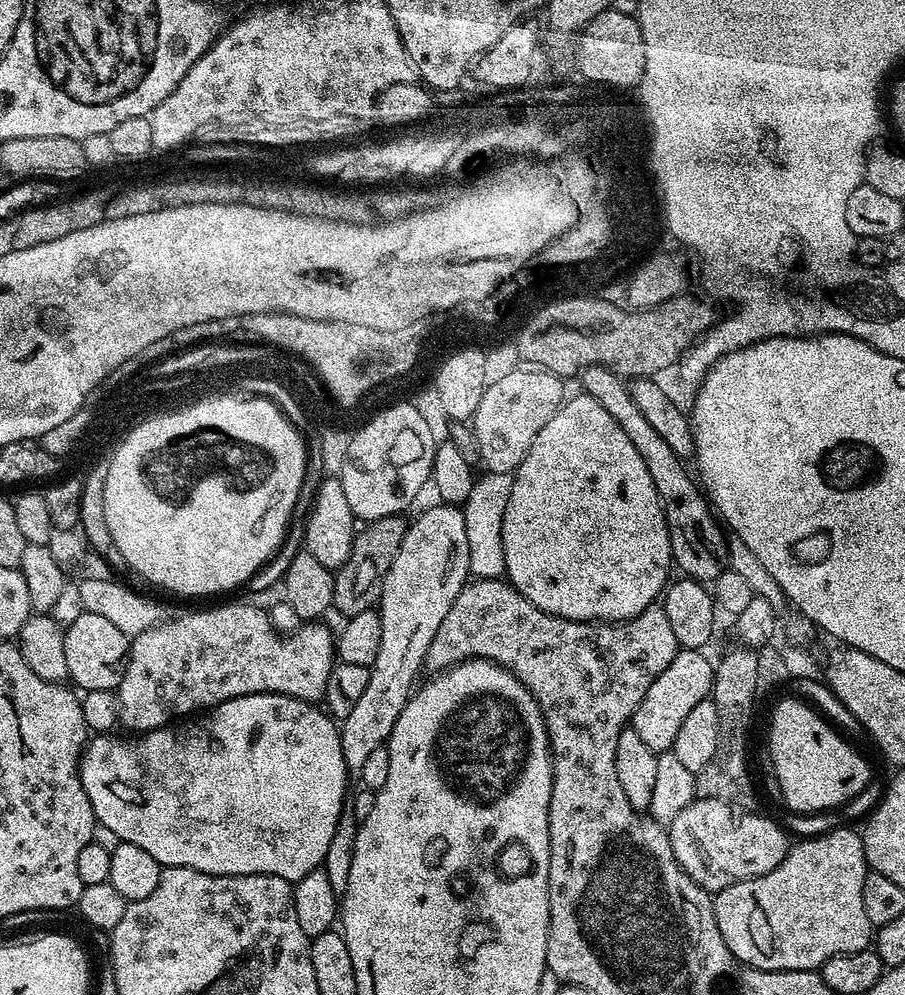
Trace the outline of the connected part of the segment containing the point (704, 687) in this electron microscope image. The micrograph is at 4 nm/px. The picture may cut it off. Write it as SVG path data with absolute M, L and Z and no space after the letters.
M700 650L677 651L674 662L646 690L646 698L638 706L632 716L631 727L635 728L638 738L657 754L667 753L674 746L674 738L678 738L678 730L682 722L690 715L690 710L698 706L698 702L709 699L713 690L714 664L704 657Z

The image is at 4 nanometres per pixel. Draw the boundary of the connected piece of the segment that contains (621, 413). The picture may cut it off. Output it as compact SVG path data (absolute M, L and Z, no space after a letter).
M598 363L592 364L580 372L578 382L584 387L581 388L583 395L594 398L594 402L598 402L598 406L602 406L602 410L606 410L606 414L610 414L610 418L614 418L618 426L622 426L622 434L630 438L634 450L638 450L638 458L646 462L646 470L650 470L650 482L654 482L656 492L660 495L664 518L668 522L675 567L681 568L685 577L701 582L715 582L726 568L728 540L724 536L725 529L710 511L705 493L693 477L693 481L688 477L688 472L684 469L685 461L674 454L666 438L662 438L662 434L658 434L658 430L654 430L654 426L646 422L646 414L638 410L638 402L634 402L629 387L610 368Z

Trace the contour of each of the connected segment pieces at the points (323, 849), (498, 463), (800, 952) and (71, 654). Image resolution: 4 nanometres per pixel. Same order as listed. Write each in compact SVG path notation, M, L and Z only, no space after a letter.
M259 692L253 696L239 696L233 700L227 700L221 704L217 704L215 708L211 709L209 718L205 724L197 726L193 732L171 732L171 727L165 726L157 728L156 731L141 735L136 738L136 741L128 740L123 744L120 740L111 740L113 737L108 734L100 734L95 737L87 745L86 751L80 761L80 781L90 798L90 806L94 810L97 821L105 824L110 830L114 830L114 834L118 834L118 838L126 844L133 844L134 846L142 846L142 850L146 850L146 854L154 854L154 858L161 866L171 866L173 868L193 868L199 872L209 872L215 876L249 876L250 874L258 874L259 872L266 872L274 876L281 876L283 880L295 882L301 880L306 874L310 874L315 868L323 865L326 854L330 850L330 842L334 842L334 832L340 821L340 815L346 810L346 796L344 800L344 791L348 788L348 776L350 777L350 769L346 758L342 754L342 742L340 741L340 730L337 721L332 721L327 716L327 711L319 712L316 709L315 703L307 700L296 700L292 696L281 696L270 692Z
M528 370L532 372L508 372L491 381L482 394L482 402L478 402L478 410L472 416L470 427L474 435L475 451L478 453L478 460L489 472L515 473L516 467L522 462L522 458L530 450L538 430L550 422L550 418L566 399L564 393L565 381L552 372L543 370Z
M844 826L848 828L833 827L827 832L822 832L800 840L791 845L788 853L784 856L784 861L777 868L770 870L761 876L755 876L749 880L738 882L734 886L726 886L726 890L715 893L712 905L714 906L714 914L718 922L718 930L722 930L722 938L726 942L726 946L732 952L733 957L737 961L741 960L741 965L749 968L761 968L762 970L774 970L781 972L782 970L816 970L820 965L825 964L830 958L834 958L838 954L854 954L855 952L863 952L873 943L874 929L870 918L866 918L866 909L862 906L862 886L866 882L869 874L868 859L864 853L864 837L859 831L856 832L855 827Z
M83 611L67 625L64 634L68 680L84 692L119 689L124 677L129 643L129 637L125 636L122 630L118 630L118 626L112 625L107 618Z

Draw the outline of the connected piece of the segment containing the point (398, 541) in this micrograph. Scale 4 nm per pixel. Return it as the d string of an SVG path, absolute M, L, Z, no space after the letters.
M397 514L383 516L382 519L365 523L357 531L352 542L352 553L344 563L344 567L335 573L336 593L332 599L335 611L341 612L341 617L347 618L354 614L369 611L377 603L381 585L388 579L388 571L398 554L408 532L407 519Z

